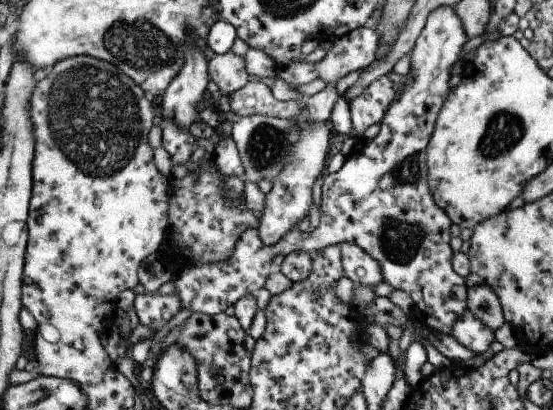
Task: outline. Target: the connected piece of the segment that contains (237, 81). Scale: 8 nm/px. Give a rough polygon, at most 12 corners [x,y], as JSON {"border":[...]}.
{"border":[[216,54],[207,73],[222,100],[249,83],[243,56]]}

